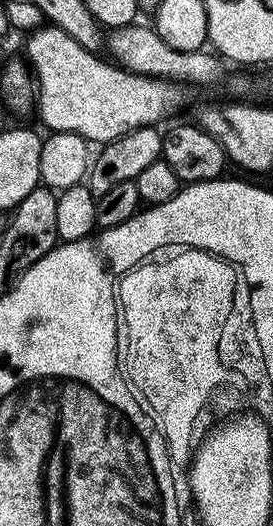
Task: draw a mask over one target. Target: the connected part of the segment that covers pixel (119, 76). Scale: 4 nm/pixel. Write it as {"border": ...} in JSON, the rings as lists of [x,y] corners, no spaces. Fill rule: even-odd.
{"border":[[[41,27],[25,39],[24,57],[36,82],[36,113],[42,116],[47,130],[55,133],[75,133],[87,143],[105,143],[120,139],[133,129],[157,126],[157,121],[164,120],[169,113],[176,112],[182,105],[183,86],[179,82],[165,77],[145,77],[139,73],[130,73],[109,60],[101,61],[97,52],[85,49],[62,29]]]}

